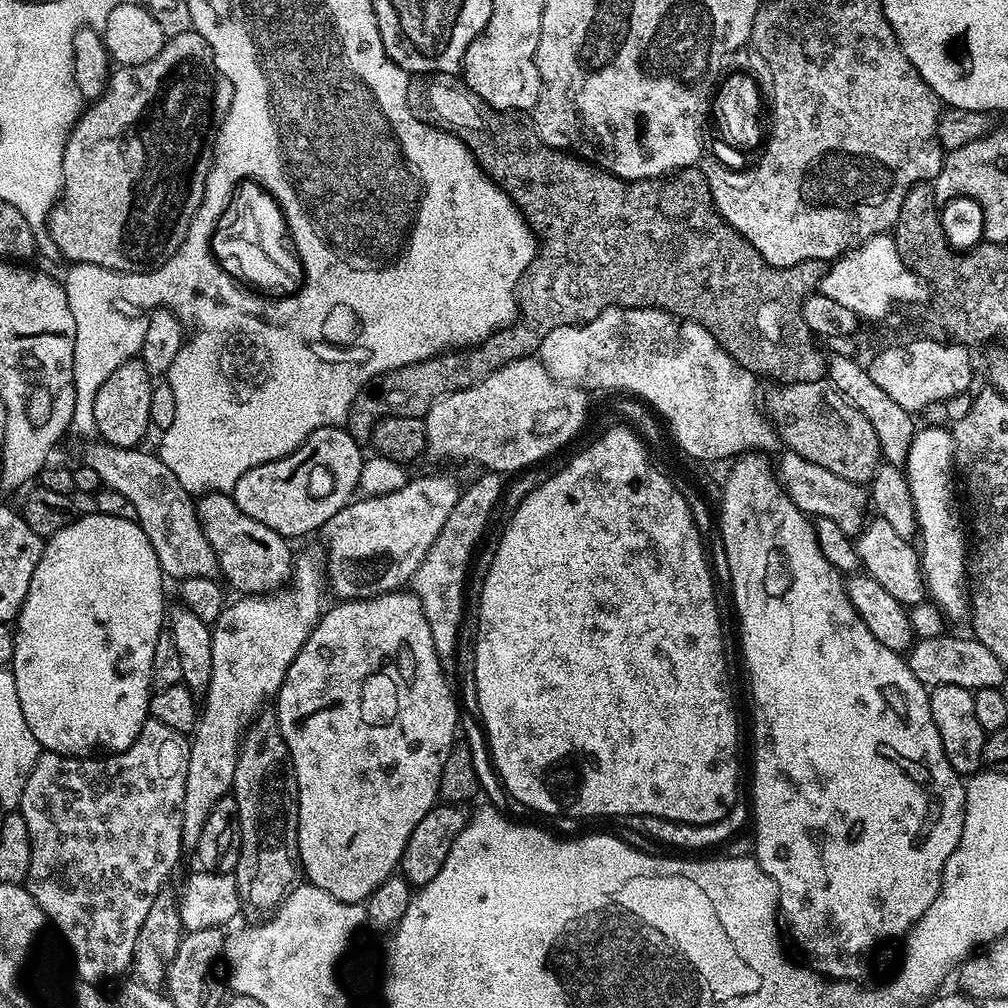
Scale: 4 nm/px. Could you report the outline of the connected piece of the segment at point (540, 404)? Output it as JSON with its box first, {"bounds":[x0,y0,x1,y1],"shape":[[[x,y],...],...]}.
{"bounds":[423,355,589,474],"shape":[[[531,355],[520,357],[518,360],[509,360],[507,364],[501,368],[495,368],[494,371],[486,378],[482,378],[474,386],[463,388],[457,392],[452,392],[448,396],[444,396],[438,402],[434,402],[434,406],[430,406],[428,413],[423,416],[425,430],[424,442],[426,445],[427,455],[430,454],[436,460],[469,460],[472,464],[481,464],[481,469],[489,472],[498,472],[501,474],[519,474],[525,469],[539,465],[544,462],[551,452],[559,450],[563,444],[568,444],[580,432],[580,427],[588,420],[588,396],[589,393],[585,389],[577,388],[575,384],[564,384],[561,380],[556,380],[546,370],[546,366],[539,358],[533,358]]]}

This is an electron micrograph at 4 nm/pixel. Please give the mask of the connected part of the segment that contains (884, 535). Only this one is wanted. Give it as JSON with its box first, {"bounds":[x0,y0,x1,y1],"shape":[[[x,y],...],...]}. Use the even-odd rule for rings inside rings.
{"bounds":[854,518,928,606],"shape":[[[872,518],[865,523],[855,537],[854,543],[863,571],[887,590],[894,594],[898,602],[905,606],[925,603],[928,596],[928,585],[924,582],[924,568],[920,565],[920,553],[912,540],[902,538],[902,534],[895,532],[890,522],[879,518]]]}

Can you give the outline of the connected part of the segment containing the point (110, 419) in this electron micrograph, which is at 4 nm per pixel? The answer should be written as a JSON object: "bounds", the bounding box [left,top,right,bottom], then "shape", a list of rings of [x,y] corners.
{"bounds":[93,358,154,448],"shape":[[[139,358],[128,360],[106,378],[93,398],[93,422],[99,439],[115,448],[134,448],[141,443],[140,439],[150,431],[151,396],[154,378],[146,370]]]}

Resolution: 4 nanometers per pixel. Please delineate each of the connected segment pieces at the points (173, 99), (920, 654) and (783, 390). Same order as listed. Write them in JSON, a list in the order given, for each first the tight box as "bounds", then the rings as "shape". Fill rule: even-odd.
[{"bounds":[46,30,231,272],"shape":[[[195,30],[165,39],[162,50],[158,50],[158,54],[150,58],[150,62],[117,67],[109,75],[104,91],[80,112],[64,142],[64,157],[62,158],[64,191],[62,199],[52,209],[46,221],[46,227],[52,231],[52,240],[56,243],[57,250],[68,260],[77,260],[80,264],[93,264],[94,267],[104,272],[150,272],[177,255],[188,233],[190,222],[204,197],[206,178],[214,163],[216,139],[222,122],[228,117],[231,105],[230,82],[218,70],[214,62],[214,54],[206,38],[202,38],[202,34],[198,34]]]},{"bounds":[906,634,1006,689],"shape":[[[945,634],[938,638],[917,639],[906,653],[906,659],[914,678],[929,689],[938,686],[962,686],[963,688],[999,688],[1006,684],[1006,670],[1002,662],[980,640],[962,640]]]},{"bounds":[762,379,882,486],"shape":[[[827,379],[797,384],[776,382],[771,386],[773,388],[765,396],[763,393],[762,411],[776,429],[777,437],[787,451],[797,452],[799,456],[805,456],[818,466],[826,466],[826,470],[830,470],[830,474],[838,474],[838,478],[846,478],[847,481],[854,481],[861,486],[871,483],[873,474],[882,463],[880,443],[874,433],[874,426],[870,425],[860,410],[849,400],[845,400],[843,394]]]}]

